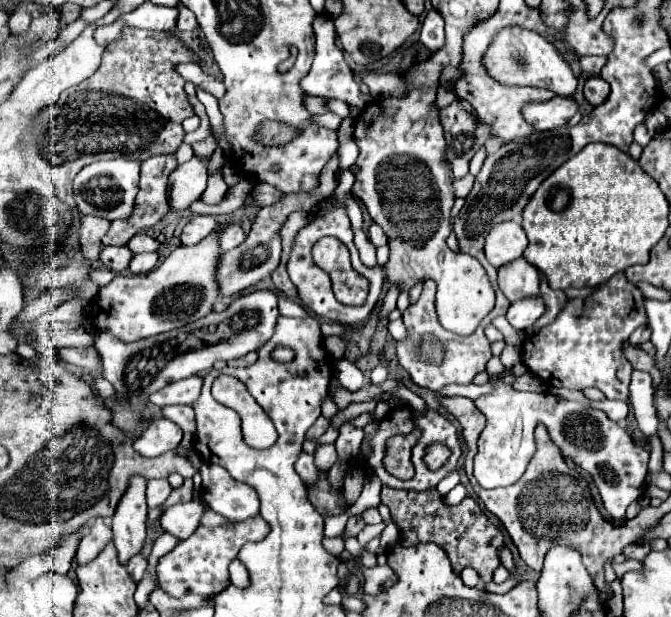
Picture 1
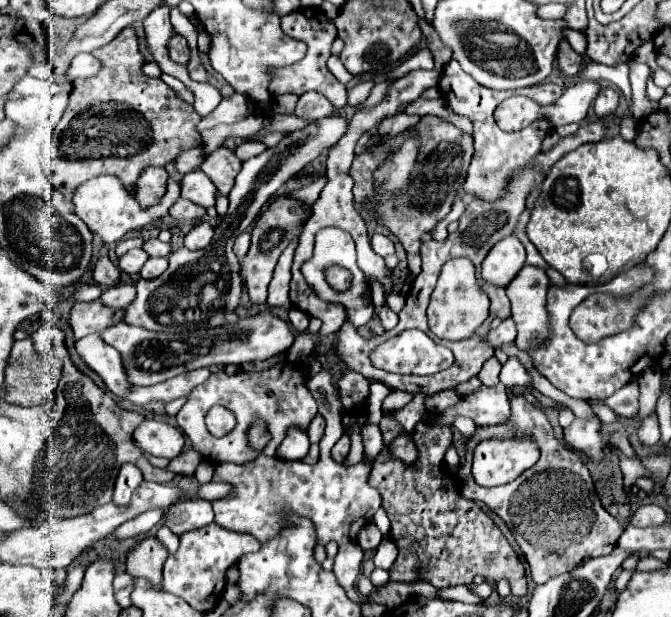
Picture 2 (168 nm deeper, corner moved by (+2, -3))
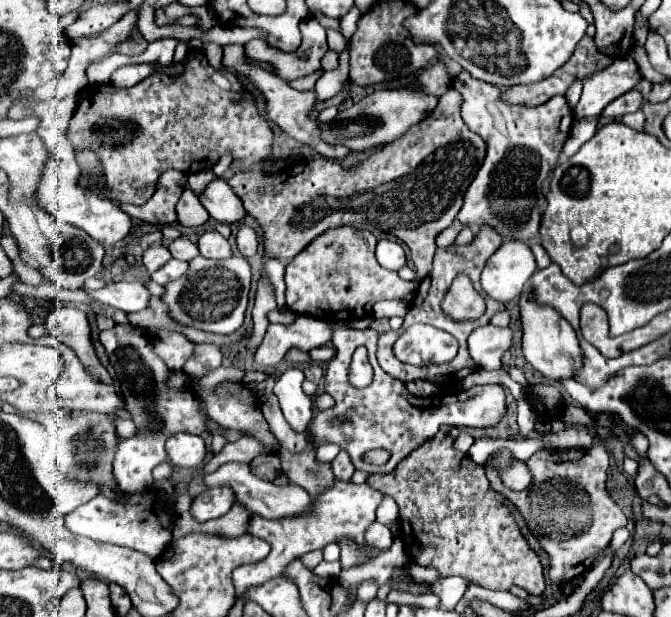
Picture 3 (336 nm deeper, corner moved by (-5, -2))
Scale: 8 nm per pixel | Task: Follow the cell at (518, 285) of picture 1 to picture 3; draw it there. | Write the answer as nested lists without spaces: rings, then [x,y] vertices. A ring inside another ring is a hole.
[[[525,291],[519,299],[521,309],[521,325],[523,325],[523,353],[525,359],[541,371],[547,379],[561,381],[561,379],[573,379],[575,373],[579,373],[583,365],[581,347],[577,341],[577,335],[573,327],[551,307],[539,307],[533,301],[533,295]]]

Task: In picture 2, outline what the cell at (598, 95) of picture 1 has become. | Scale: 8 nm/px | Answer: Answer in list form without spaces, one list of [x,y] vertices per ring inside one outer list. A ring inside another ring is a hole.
[[[602,88],[600,94],[596,96],[594,112],[598,118],[606,118],[616,110],[616,104],[618,104],[618,94],[612,88]]]

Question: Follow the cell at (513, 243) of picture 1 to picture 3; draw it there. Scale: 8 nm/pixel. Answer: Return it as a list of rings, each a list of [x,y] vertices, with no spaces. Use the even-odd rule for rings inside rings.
[[[505,241],[495,255],[489,257],[483,273],[481,273],[481,287],[485,289],[485,293],[489,297],[493,297],[495,301],[501,301],[501,303],[509,303],[511,299],[519,297],[529,281],[529,277],[533,275],[535,271],[535,257],[531,253],[531,249],[521,243],[521,241]]]

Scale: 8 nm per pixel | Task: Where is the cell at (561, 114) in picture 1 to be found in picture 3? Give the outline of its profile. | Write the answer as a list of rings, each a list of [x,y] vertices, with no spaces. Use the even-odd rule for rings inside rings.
[[[631,55],[617,57],[607,69],[591,75],[583,81],[581,101],[573,109],[577,119],[599,117],[601,111],[619,95],[631,91],[639,81],[641,73]]]

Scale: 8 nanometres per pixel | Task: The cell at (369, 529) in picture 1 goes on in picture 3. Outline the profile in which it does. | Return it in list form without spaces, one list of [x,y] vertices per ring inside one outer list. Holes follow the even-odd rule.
[[[375,521],[371,527],[365,531],[365,543],[369,547],[378,549],[388,549],[393,543],[393,536],[385,525]],[[381,545],[381,547],[379,547]]]

